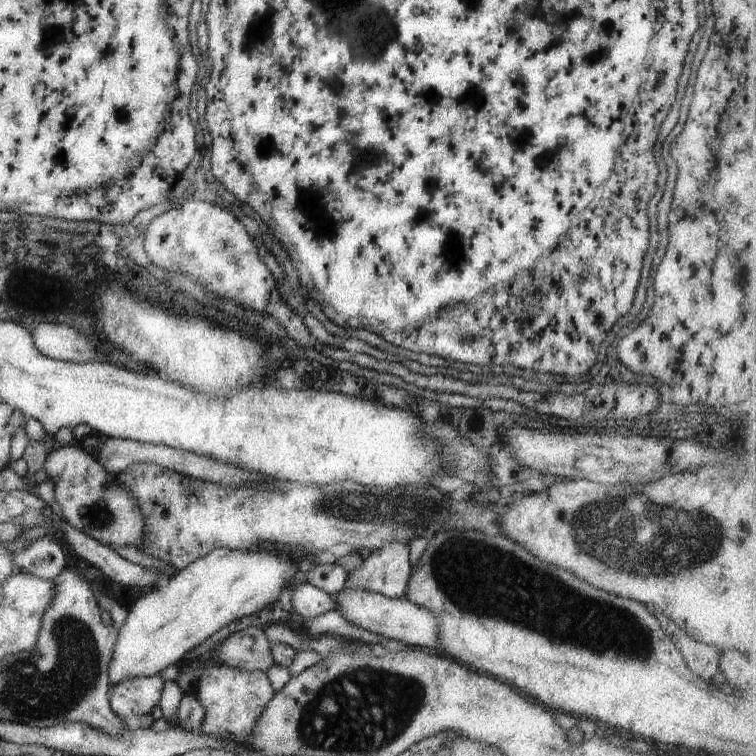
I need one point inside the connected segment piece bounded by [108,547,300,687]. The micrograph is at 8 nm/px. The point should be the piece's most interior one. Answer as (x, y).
(223, 585)

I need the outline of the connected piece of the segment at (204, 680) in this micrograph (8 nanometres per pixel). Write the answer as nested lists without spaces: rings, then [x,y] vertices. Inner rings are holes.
[[[213,665],[204,671],[196,680],[193,693],[204,710],[199,732],[213,737],[221,737],[227,733],[234,734],[235,738],[250,736],[255,719],[274,694],[265,673],[242,671],[225,665]]]

